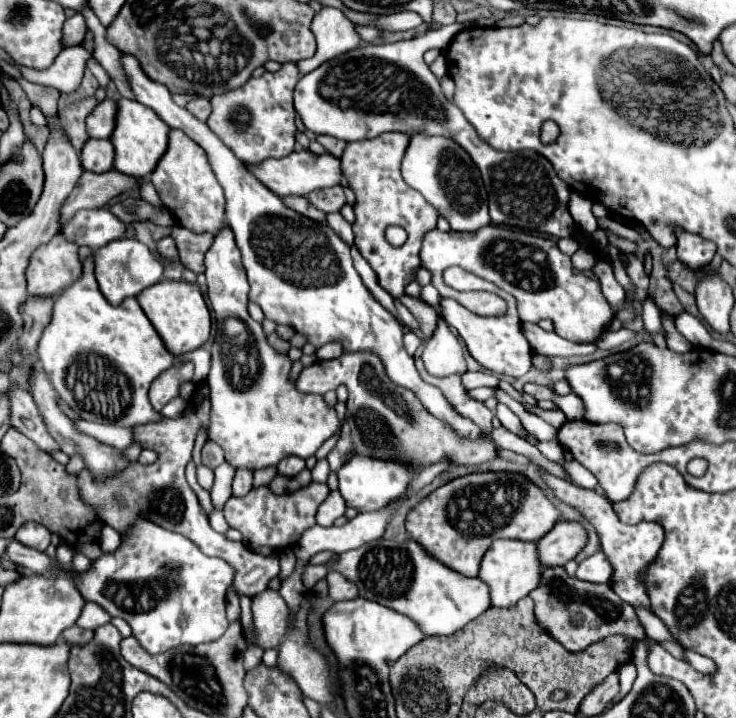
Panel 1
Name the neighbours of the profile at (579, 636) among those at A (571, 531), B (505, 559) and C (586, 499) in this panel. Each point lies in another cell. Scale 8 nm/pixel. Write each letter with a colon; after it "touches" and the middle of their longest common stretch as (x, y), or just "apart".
A: touches (553, 566)
B: touches (538, 581)
C: touches (619, 596)

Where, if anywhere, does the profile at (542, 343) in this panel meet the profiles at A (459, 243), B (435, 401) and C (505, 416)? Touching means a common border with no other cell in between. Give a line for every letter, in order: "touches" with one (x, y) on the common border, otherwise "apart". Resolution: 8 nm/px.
A: touches (570, 340)
B: apart
C: apart

